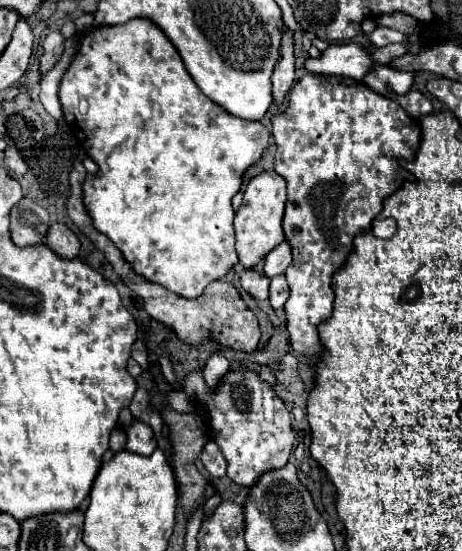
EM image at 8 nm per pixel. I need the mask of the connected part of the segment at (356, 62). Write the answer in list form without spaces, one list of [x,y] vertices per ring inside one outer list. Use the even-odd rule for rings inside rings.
[[[333,43],[319,59],[307,59],[305,69],[313,75],[343,75],[363,79],[377,63],[359,43]]]

